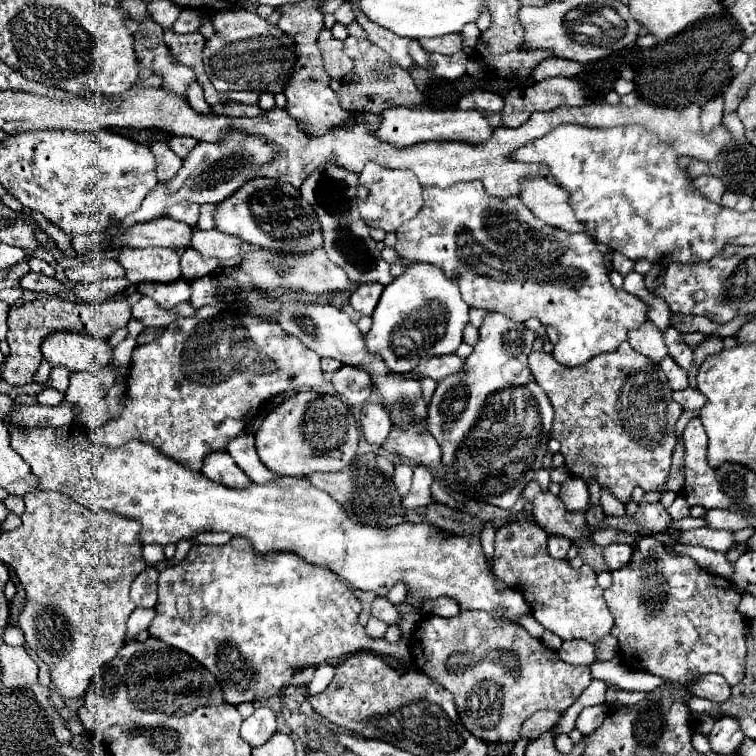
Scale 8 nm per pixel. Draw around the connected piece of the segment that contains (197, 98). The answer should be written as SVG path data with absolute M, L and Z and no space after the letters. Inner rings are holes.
M193 80L193 82L189 84L185 96L187 96L189 104L191 104L193 108L197 108L197 112L211 112L211 106L205 102L205 98L203 98L203 88L199 86L197 80Z

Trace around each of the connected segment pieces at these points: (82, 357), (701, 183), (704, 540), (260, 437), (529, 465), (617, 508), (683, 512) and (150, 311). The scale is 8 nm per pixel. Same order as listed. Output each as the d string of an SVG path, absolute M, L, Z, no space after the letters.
M59 332L49 336L41 346L45 360L51 366L65 366L71 372L97 374L111 362L111 348L97 338L73 332Z
M701 176L697 180L693 180L693 190L697 190L701 196L705 196L707 200L719 202L721 196L725 194L725 186L721 184L721 180L717 180L715 176Z
M697 528L689 532L681 532L677 538L679 544L697 544L715 552L727 552L733 546L733 534L725 530L713 530L713 528Z
M299 392L279 404L255 434L261 462L281 476L307 476L315 472L341 472L357 454L359 432L351 410L335 396Z
M489 310L479 326L479 342L467 358L463 372L443 378L429 402L429 432L435 436L443 450L445 480L453 492L469 494L469 500L487 502L499 508L513 508L523 488L535 480L537 470L543 466L547 442L551 440L553 406L533 380L527 356L533 350L535 332L525 328L501 312Z
M605 488L601 490L601 508L603 508L605 516L623 516L625 514L625 506L611 492L605 492Z
M677 496L677 500L667 508L667 514L673 518L673 520L681 520L685 516L689 516L689 504L685 500L685 496Z
M141 296L141 300L137 300L133 304L133 316L137 320L141 320L145 326L155 326L155 328L167 328L175 320L193 316L195 312L197 310L189 302L179 304L177 308L171 308L171 310L163 310L163 308L159 308L159 304L155 300L145 298L145 296Z

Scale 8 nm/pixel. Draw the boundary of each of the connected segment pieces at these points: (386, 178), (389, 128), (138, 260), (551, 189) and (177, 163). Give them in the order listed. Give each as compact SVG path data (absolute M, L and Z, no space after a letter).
M375 162L365 164L363 172L359 174L359 188L357 188L357 206L361 220L367 226L381 228L385 232L397 232L397 228L411 220L423 206L421 198L421 184L417 176L409 170L389 170L381 168Z
M389 108L383 114L381 128L377 130L377 138L385 142L393 142L395 146L413 146L419 142L467 142L467 144L483 144L491 138L493 126L479 110L431 110L431 108Z
M123 248L119 264L125 268L125 278L133 284L155 280L173 282L181 278L179 252L167 248Z
M545 178L525 180L521 200L531 212L545 224L565 232L587 232L585 224L579 222L569 204L569 192L557 184L549 184Z
M155 142L151 146L151 152L157 158L157 178L159 182L166 182L174 178L181 168L181 158L165 144L165 142Z

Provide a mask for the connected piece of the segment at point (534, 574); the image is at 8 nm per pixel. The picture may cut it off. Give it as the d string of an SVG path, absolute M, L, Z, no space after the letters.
M525 502L523 512L523 520L509 522L497 530L493 558L495 576L521 592L529 602L535 620L561 640L585 640L597 644L613 628L613 616L605 604L603 588L595 580L597 574L587 564L573 570L567 560L551 558L547 552L547 532L533 522L533 504Z

